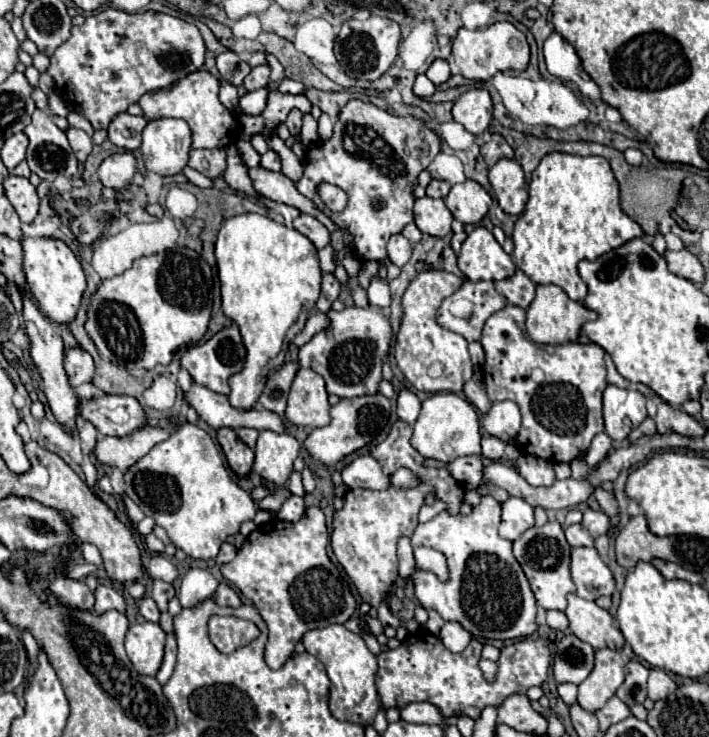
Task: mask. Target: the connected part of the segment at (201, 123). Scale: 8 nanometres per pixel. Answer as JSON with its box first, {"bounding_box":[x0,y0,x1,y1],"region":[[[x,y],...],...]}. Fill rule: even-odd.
{"bounding_box":[138,69,242,149],"region":[[[200,69],[200,71],[190,73],[182,81],[174,83],[170,89],[160,89],[160,91],[142,95],[138,105],[142,107],[142,111],[148,119],[154,119],[154,117],[184,119],[190,125],[194,149],[228,147],[228,145],[234,145],[242,137],[242,125],[240,125],[238,117],[218,101],[218,87],[220,87],[220,79],[216,79],[208,71]]]}

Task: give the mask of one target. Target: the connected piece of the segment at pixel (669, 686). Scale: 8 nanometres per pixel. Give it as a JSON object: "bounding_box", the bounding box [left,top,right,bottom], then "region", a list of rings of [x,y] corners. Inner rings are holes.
{"bounding_box":[648,669,676,701],"region":[[[650,669],[650,677],[648,677],[648,697],[652,701],[660,701],[666,699],[670,693],[676,691],[676,683],[674,679],[662,671],[662,669]]]}

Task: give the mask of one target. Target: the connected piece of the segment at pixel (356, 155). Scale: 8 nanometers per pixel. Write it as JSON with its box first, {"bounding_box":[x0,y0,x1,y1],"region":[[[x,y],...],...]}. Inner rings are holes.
{"bounding_box":[296,99,440,261],"region":[[[354,99],[340,111],[334,135],[306,151],[304,175],[296,181],[296,189],[312,199],[316,207],[320,207],[342,231],[352,235],[350,249],[360,261],[382,261],[386,259],[388,239],[394,233],[400,233],[406,223],[414,221],[412,191],[418,185],[416,177],[420,171],[428,169],[438,153],[440,139],[422,121],[412,117],[394,117],[372,103]],[[320,183],[338,185],[348,195],[348,205],[342,213],[326,209],[318,195]],[[374,199],[384,201],[384,207],[378,211],[372,209]]]}

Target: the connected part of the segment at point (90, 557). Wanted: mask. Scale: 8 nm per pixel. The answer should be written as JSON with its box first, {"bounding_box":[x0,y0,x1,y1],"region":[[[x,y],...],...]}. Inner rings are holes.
{"bounding_box":[82,543,102,567],"region":[[[82,543],[82,555],[84,555],[86,563],[92,563],[96,567],[102,567],[102,557],[100,557],[100,553],[98,553],[98,549],[94,545]]]}

